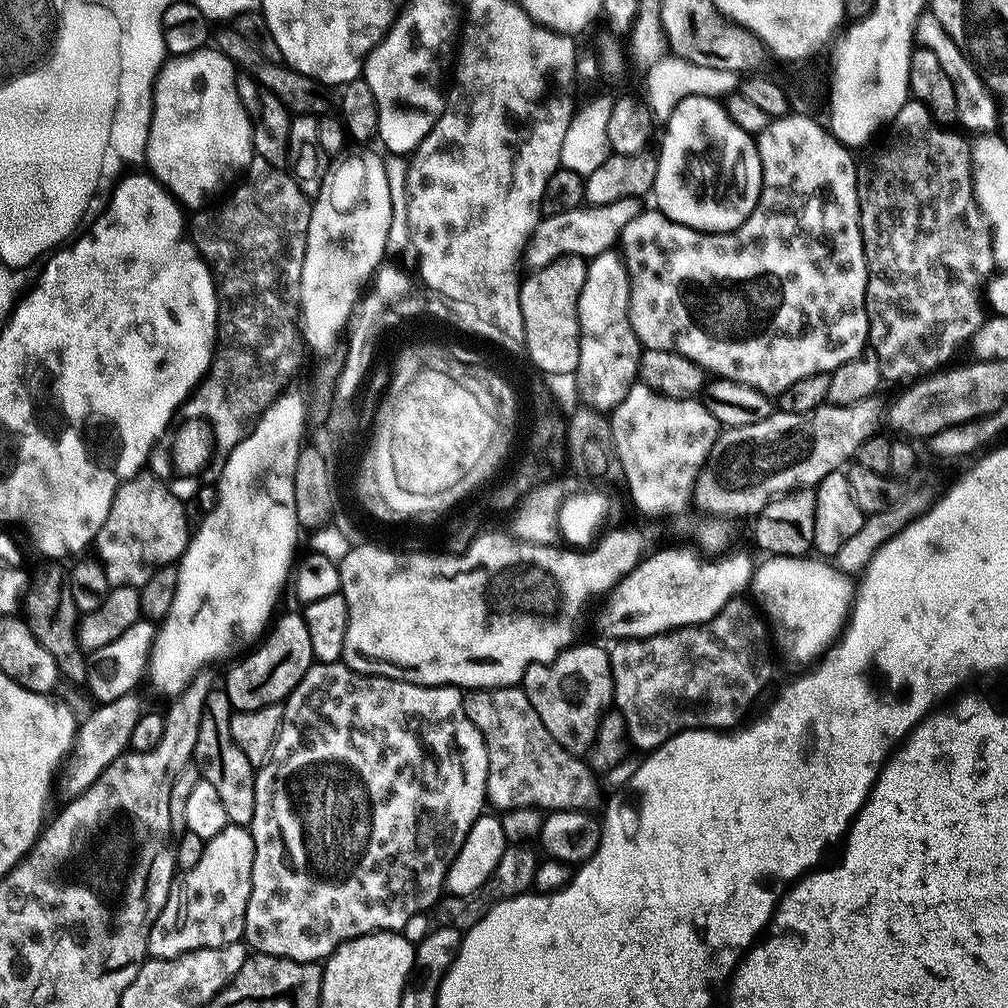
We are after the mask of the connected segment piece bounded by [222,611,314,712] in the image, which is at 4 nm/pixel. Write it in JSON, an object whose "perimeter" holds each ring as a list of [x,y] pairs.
{"perimeter":[[[299,611],[284,612],[280,617],[277,615],[263,640],[254,652],[245,660],[238,661],[224,676],[222,690],[230,698],[233,709],[237,712],[262,710],[262,706],[283,704],[294,686],[298,686],[298,682],[306,678],[306,670],[310,670],[314,662],[310,650],[310,634]]]}

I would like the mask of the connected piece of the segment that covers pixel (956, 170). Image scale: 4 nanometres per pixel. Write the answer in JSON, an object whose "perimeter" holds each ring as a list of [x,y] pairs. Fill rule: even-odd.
{"perimeter":[[[910,98],[887,129],[888,141],[856,169],[860,229],[868,267],[868,342],[885,381],[912,382],[943,369],[956,347],[967,345],[986,319],[982,293],[996,268],[992,230],[974,198],[969,141],[950,129],[933,116],[927,103]]]}

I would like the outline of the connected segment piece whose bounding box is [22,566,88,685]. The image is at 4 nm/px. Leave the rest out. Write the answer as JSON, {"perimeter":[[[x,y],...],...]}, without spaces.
{"perimeter":[[[48,567],[52,568],[42,569],[31,581],[30,591],[22,604],[22,616],[34,638],[38,638],[42,646],[46,646],[46,654],[54,658],[60,668],[61,677],[65,681],[73,680],[74,683],[83,685],[88,678],[88,656],[82,651],[76,637],[78,613],[74,598],[70,598],[65,573],[56,569],[59,567]]]}

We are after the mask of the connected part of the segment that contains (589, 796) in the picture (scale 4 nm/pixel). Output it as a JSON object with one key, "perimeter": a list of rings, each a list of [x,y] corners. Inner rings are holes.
{"perimeter":[[[523,687],[511,688],[478,688],[469,691],[464,697],[464,709],[478,726],[488,751],[488,799],[499,810],[530,807],[548,812],[562,810],[592,810],[600,800],[601,785],[593,769],[577,753],[566,752],[558,742],[554,742],[554,734],[542,726],[542,718],[538,718],[538,710],[530,706],[530,698],[526,698]]]}

